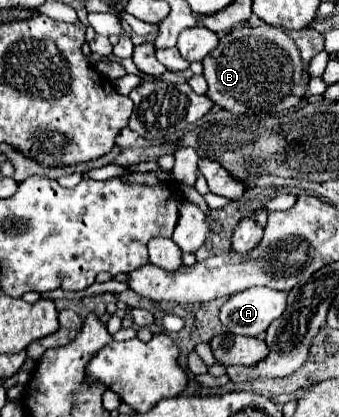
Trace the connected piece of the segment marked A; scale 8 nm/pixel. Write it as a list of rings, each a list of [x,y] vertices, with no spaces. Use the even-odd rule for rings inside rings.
[[[250,287],[232,295],[220,309],[220,321],[234,335],[256,337],[286,309],[286,293],[268,287]]]

